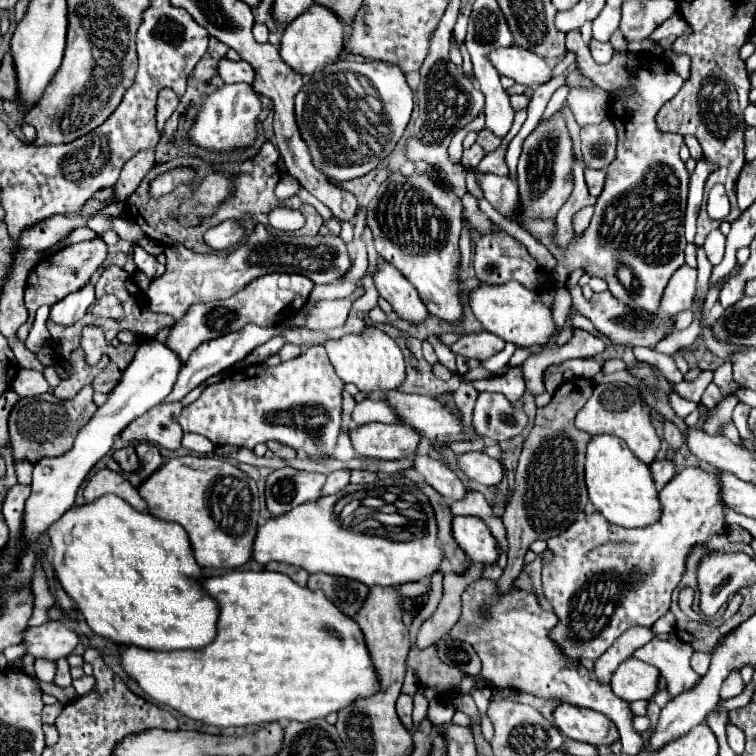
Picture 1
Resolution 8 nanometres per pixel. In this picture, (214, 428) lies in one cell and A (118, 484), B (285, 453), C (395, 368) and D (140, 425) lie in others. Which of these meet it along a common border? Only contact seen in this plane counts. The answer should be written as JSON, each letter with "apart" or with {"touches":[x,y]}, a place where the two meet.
{"A":"apart","B":{"touches":[283,444]},"C":{"touches":[332,365]},"D":{"touches":[179,421]}}

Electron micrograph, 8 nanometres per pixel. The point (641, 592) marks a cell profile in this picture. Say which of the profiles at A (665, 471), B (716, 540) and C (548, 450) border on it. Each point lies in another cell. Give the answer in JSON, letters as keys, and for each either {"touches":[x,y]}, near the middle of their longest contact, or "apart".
{"A":{"touches":[667,482]},"B":{"touches":[712,534]},"C":{"touches":[566,528]}}

